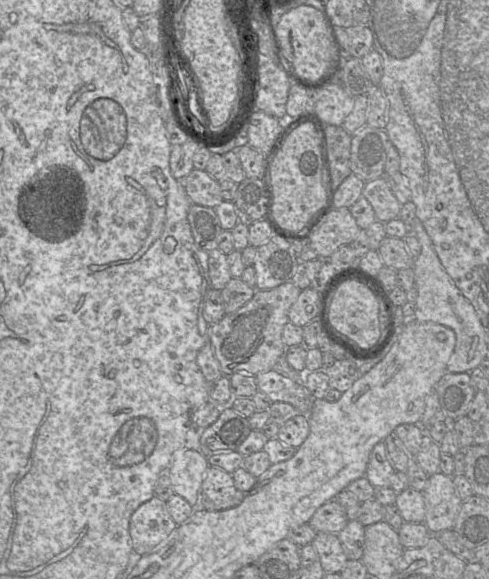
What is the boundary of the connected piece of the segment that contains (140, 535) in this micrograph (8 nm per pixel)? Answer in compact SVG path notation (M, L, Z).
M154 496L144 502L130 519L129 533L134 556L141 557L159 547L177 526L165 501Z

